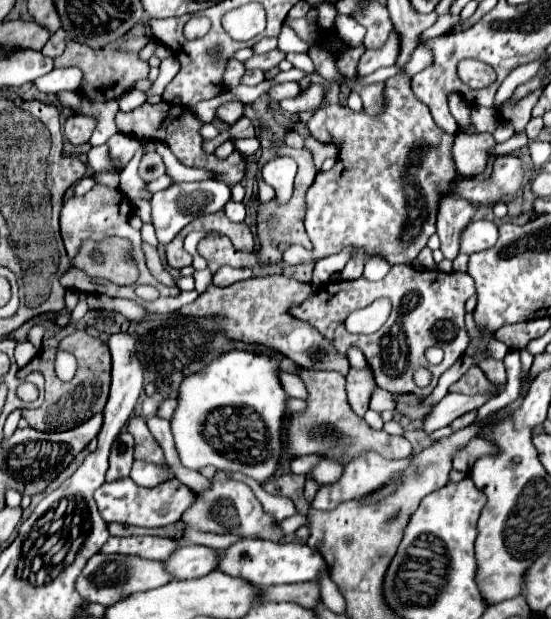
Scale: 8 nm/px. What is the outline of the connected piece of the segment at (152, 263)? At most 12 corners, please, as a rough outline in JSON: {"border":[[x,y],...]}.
{"border":[[142,243],[150,273],[164,285],[172,287],[174,279],[162,267],[156,247]]}

